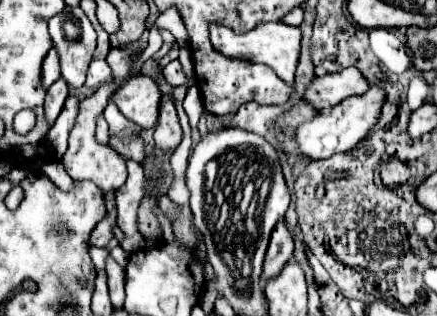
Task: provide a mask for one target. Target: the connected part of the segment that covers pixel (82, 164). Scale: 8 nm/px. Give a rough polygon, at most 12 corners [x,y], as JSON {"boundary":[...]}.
{"boundary":[[107,81],[81,99],[61,159],[73,181],[103,195],[127,181],[125,161],[95,141],[95,119],[115,91]]}

